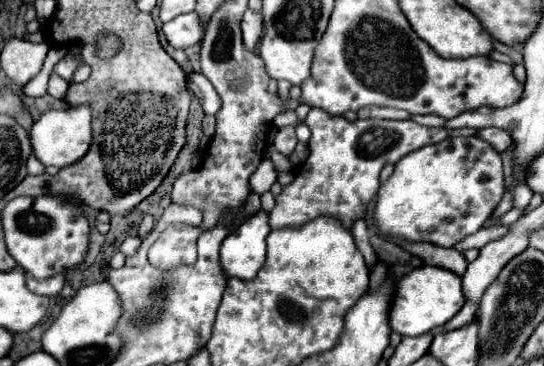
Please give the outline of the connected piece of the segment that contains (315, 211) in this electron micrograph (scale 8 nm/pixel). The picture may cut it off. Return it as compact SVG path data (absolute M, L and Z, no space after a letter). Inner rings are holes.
M312 108L304 120L312 132L310 156L296 172L290 186L284 186L276 198L276 208L270 212L270 226L300 226L316 216L334 216L346 228L356 218L366 216L366 204L380 188L380 170L386 164L396 164L402 156L448 138L446 128L426 128L412 120L356 120L348 122L342 116L332 116L320 108Z

